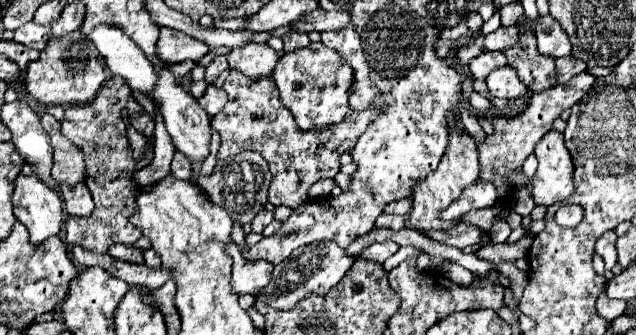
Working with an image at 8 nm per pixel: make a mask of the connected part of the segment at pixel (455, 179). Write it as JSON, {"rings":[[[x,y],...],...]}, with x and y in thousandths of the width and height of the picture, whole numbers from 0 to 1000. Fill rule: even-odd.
{"rings":[[[706,388],[706,430],[687,507],[662,531],[659,549],[653,549],[649,561],[649,627],[643,639],[643,669],[656,681],[659,693],[678,687],[678,681],[681,687],[712,681],[719,663],[690,657],[690,633],[700,627],[737,549],[744,549],[750,525],[753,525],[753,484],[750,484],[750,454],[747,454],[747,418],[725,388]]]}

